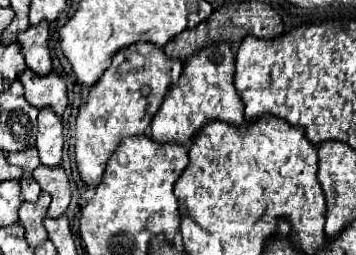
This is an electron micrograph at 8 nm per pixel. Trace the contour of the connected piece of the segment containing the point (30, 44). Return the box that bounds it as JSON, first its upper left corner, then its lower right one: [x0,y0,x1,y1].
[16,22,52,74]

